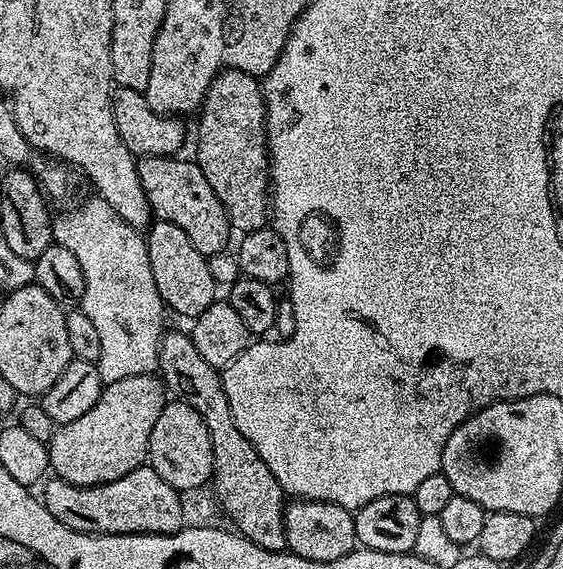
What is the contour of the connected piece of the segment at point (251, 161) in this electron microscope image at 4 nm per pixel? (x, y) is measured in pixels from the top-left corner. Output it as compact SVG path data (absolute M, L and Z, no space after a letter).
M237 69L220 71L205 93L203 105L197 112L198 119L199 128L193 131L193 159L199 164L201 173L205 173L205 181L209 181L213 193L217 193L217 201L221 201L229 217L232 232L245 236L268 226L271 156L267 153L267 106L263 100L262 82L256 76Z

